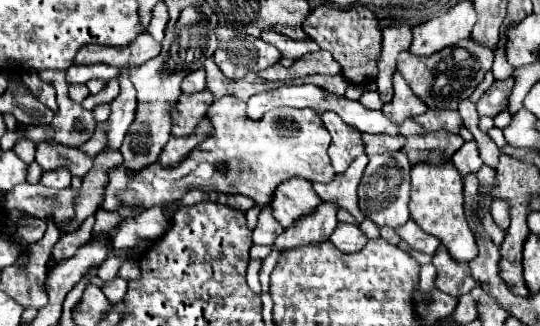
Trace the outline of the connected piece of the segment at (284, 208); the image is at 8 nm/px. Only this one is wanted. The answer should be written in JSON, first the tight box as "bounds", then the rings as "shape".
{"bounds":[270,178,320,228],"shape":[[[288,178],[272,194],[270,208],[274,218],[286,228],[296,218],[316,210],[320,202],[320,196],[312,190],[312,182],[302,178]]]}

